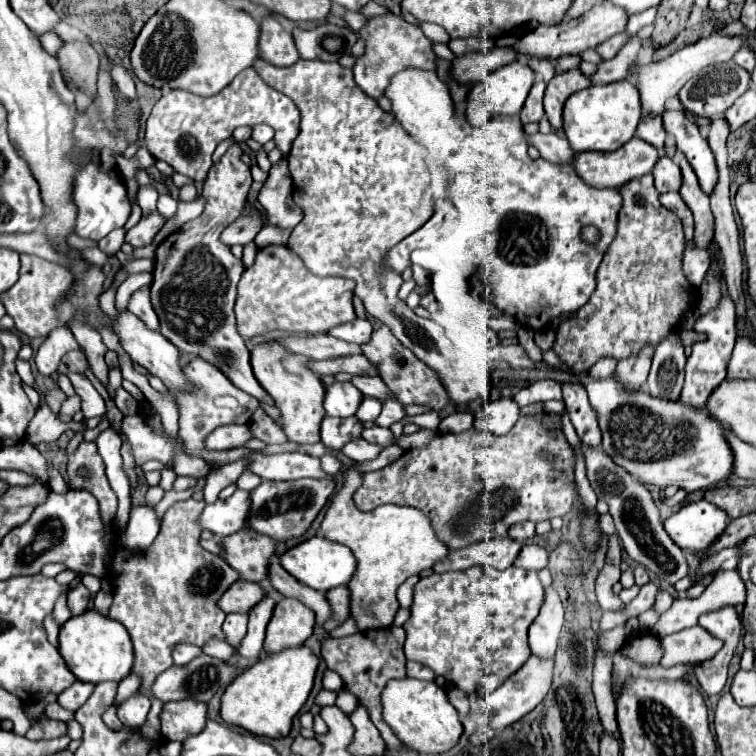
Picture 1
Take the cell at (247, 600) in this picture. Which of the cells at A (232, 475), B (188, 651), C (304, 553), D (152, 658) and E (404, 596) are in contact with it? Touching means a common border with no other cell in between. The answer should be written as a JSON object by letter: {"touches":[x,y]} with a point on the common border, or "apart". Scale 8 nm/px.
{"A":"apart","B":"apart","C":"apart","D":{"touches":[221,596]},"E":"apart"}

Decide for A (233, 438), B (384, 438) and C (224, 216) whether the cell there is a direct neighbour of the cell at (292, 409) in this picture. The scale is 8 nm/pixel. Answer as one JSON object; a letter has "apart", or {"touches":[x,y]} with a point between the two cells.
{"A":"apart","B":"apart","C":{"touches":[259,380]}}

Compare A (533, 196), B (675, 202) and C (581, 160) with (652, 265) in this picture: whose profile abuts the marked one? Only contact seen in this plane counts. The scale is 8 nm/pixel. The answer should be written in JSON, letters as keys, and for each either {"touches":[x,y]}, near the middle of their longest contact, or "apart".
{"A":{"touches":[605,251]},"B":{"touches":[675,215]},"C":{"touches":[635,178]}}

